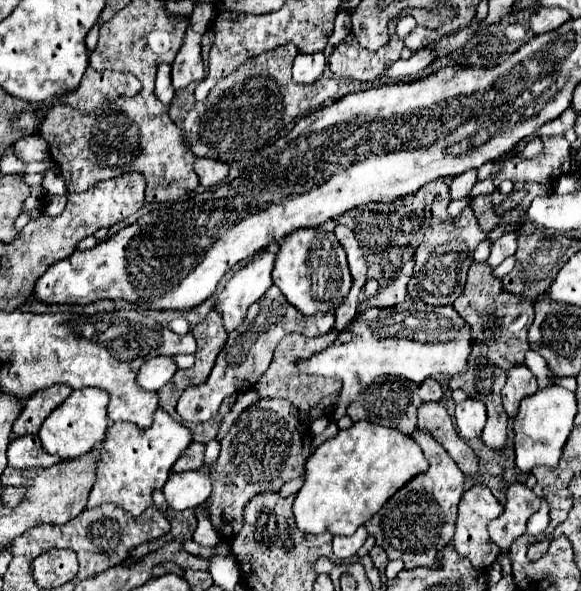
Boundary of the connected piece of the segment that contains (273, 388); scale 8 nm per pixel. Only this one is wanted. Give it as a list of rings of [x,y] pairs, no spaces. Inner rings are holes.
[[[330,331],[328,335],[322,335],[318,339],[308,339],[300,333],[292,333],[288,337],[284,337],[280,341],[280,345],[274,351],[274,359],[272,365],[266,369],[266,373],[260,377],[260,381],[256,383],[256,389],[260,393],[260,397],[280,397],[280,399],[288,399],[292,405],[296,405],[300,411],[308,411],[310,407],[314,407],[322,397],[328,395],[336,395],[342,385],[338,379],[326,379],[326,377],[310,377],[304,375],[296,369],[296,361],[306,359],[309,352],[317,353],[326,349],[332,341],[336,341],[336,331]]]

